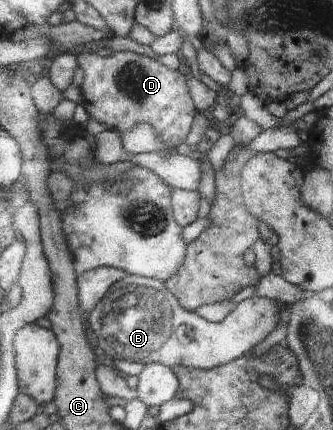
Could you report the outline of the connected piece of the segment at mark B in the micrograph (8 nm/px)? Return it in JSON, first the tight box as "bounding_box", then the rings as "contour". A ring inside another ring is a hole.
{"bounding_box":[82,274,288,370],"contour":[[[130,274],[126,279],[113,285],[109,294],[92,311],[84,313],[82,323],[86,327],[86,337],[95,350],[99,365],[113,365],[114,358],[132,362],[160,362],[171,368],[184,366],[211,370],[236,358],[249,354],[251,349],[268,337],[270,330],[288,323],[287,306],[274,299],[261,298],[254,295],[238,304],[221,322],[212,323],[182,308],[178,298],[166,287],[166,282],[156,278]]]}

